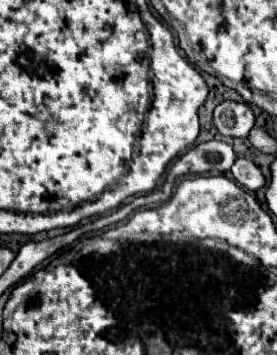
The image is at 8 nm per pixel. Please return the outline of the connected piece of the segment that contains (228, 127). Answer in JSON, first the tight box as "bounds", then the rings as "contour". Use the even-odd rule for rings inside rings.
{"bounds":[215,100,255,138],"contour":[[[225,100],[215,108],[215,126],[223,136],[233,136],[233,138],[247,138],[249,130],[255,124],[255,116],[251,108],[243,102],[233,102]]]}

